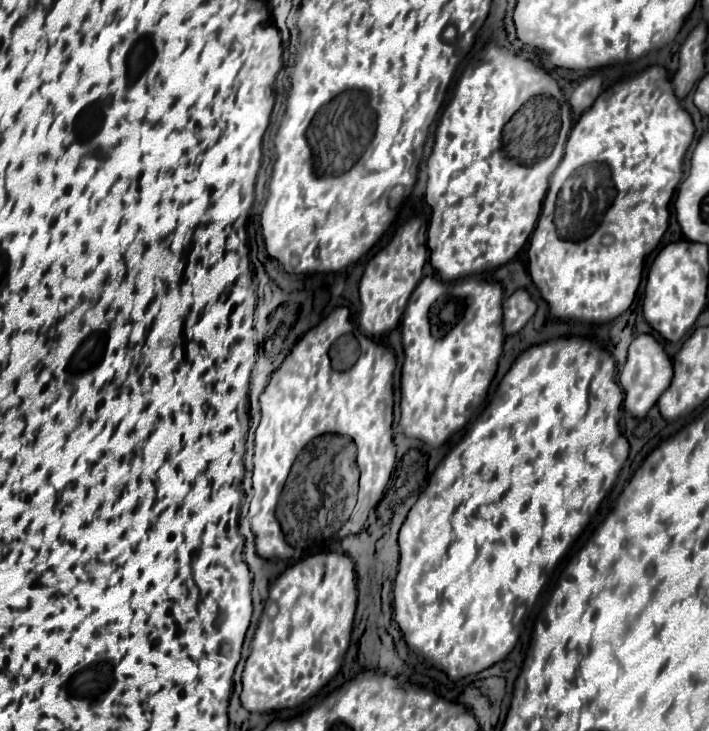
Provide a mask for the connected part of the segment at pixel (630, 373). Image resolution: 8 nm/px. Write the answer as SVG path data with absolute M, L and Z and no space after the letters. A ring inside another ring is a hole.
M652 334L636 336L628 348L628 360L618 372L618 382L624 390L624 410L630 412L634 418L644 418L648 410L658 402L662 392L670 386L672 376L672 360L656 342L656 338Z

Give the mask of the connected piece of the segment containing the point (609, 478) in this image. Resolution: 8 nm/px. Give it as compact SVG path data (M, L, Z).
M556 338L540 346L532 346L526 350L514 366L508 370L508 374L502 378L496 396L492 400L496 406L488 406L466 432L462 442L440 462L436 472L432 474L426 490L420 494L416 504L410 508L402 528L398 535L400 549L399 570L394 580L394 620L400 626L404 640L408 648L416 654L426 656L434 662L434 666L448 674L452 680L460 680L468 676L468 660L470 660L470 674L478 674L502 658L514 648L518 640L518 630L512 624L514 610L518 606L534 606L538 594L542 592L544 584L548 582L550 574L554 572L560 558L566 554L566 550L574 544L574 540L580 536L580 532L586 528L588 520L598 510L604 496L614 486L622 464L628 458L628 442L620 430L620 406L622 406L622 390L616 382L616 362L610 352L602 350L600 346L584 340L584 338Z

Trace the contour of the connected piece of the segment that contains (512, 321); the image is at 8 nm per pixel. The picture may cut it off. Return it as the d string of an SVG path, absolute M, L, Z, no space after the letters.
M516 290L512 296L504 300L504 316L502 316L504 334L506 336L518 334L524 328L524 324L534 316L534 312L536 304L530 298L530 294L526 290Z

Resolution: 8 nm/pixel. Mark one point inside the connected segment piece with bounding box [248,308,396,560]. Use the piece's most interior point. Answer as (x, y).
(306, 397)

